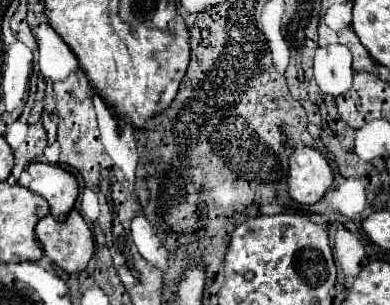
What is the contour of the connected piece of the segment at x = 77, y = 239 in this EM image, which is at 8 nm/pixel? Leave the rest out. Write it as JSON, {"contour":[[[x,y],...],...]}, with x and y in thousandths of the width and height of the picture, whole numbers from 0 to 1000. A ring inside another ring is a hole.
{"contour":[[[192,685],[172,705],[172,718],[162,731],[146,731],[131,705],[110,711],[90,744],[90,784],[105,797],[105,816],[110,816],[115,843],[126,843],[146,875],[156,875],[172,895],[213,889],[223,875],[238,823],[244,823],[238,764],[233,764],[223,731],[213,725],[213,711]]]}

